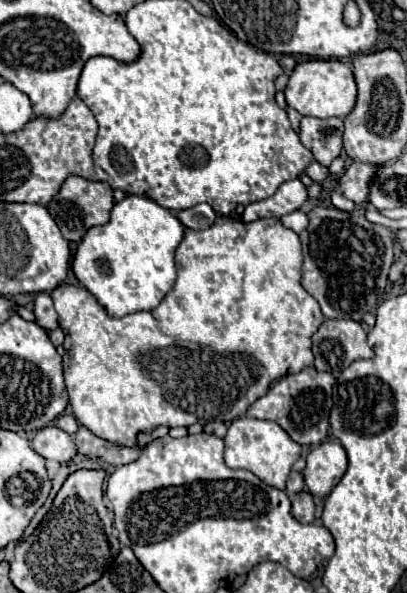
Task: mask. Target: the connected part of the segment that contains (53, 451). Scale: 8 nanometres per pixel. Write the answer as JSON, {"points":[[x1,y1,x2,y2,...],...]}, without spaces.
{"points":[[48,425,36,431,36,437,32,439,32,447,44,459,54,459,60,463,68,463,78,453,74,439,56,425]]}

